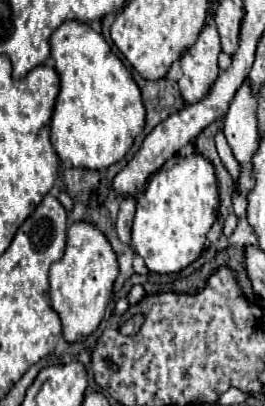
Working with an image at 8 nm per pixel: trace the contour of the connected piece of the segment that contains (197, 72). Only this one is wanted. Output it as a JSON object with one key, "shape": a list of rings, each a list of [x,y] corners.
{"shape":[[[205,25],[199,39],[181,57],[181,79],[179,91],[187,103],[201,101],[219,75],[217,57],[221,53],[219,33],[215,27]]]}

